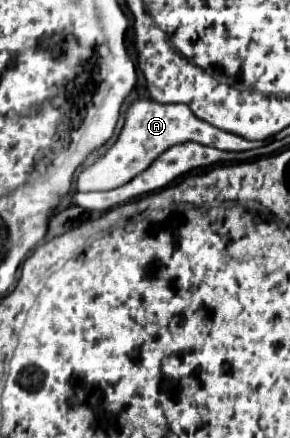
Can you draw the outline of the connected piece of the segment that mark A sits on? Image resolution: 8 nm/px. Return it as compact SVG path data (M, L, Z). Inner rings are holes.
M137 99L133 101L127 111L125 111L125 125L117 137L117 141L97 155L93 163L83 165L75 179L75 191L107 191L125 185L131 181L137 173L145 171L147 165L161 155L167 147L183 141L195 141L201 145L209 145L215 149L223 151L247 151L253 147L261 147L265 143L270 143L273 139L267 141L247 141L243 137L235 137L233 133L223 133L221 129L215 129L213 125L207 125L205 121L199 121L187 105L163 105L155 103L151 99Z

